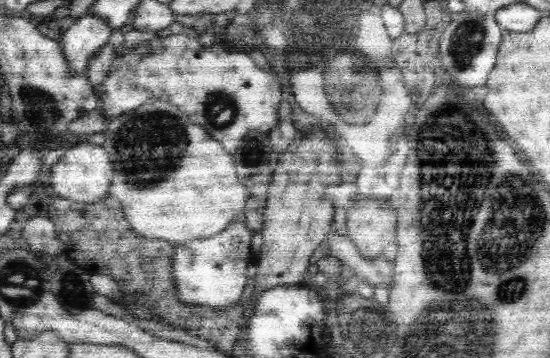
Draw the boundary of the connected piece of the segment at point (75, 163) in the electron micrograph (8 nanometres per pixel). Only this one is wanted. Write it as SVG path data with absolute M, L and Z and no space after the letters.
M77 144L62 155L52 166L51 184L55 195L75 202L92 203L108 195L114 170L99 144Z

